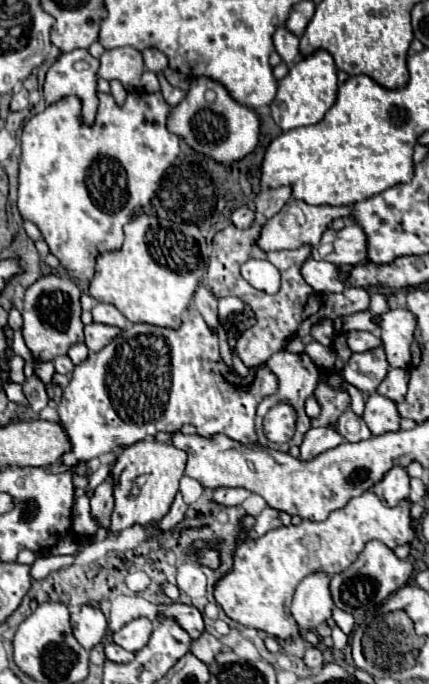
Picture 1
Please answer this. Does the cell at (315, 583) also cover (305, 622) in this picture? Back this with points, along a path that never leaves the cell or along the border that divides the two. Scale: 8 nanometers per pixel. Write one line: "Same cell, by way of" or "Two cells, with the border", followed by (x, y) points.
Same cell, by way of (309, 603)

